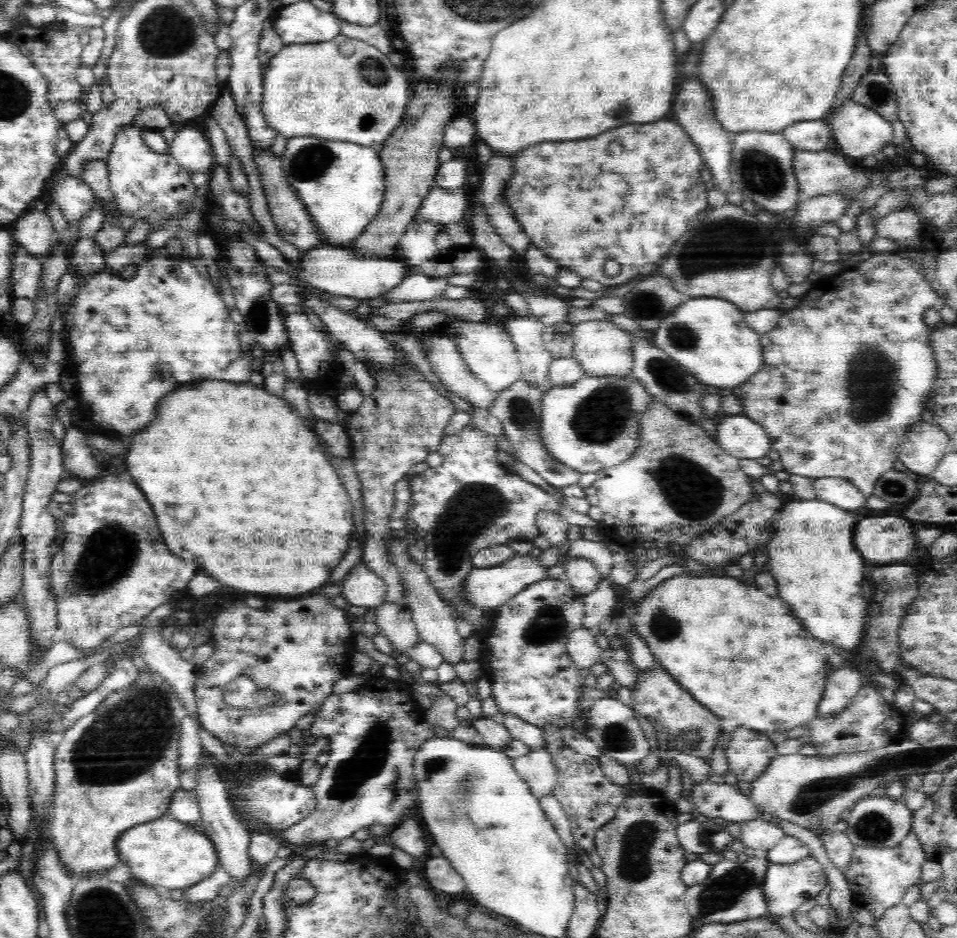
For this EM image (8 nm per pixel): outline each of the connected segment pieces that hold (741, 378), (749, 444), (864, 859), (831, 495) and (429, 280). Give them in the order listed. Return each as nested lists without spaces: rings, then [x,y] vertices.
[[[722,297],[692,298],[658,320],[650,342],[704,384],[732,388],[744,384],[763,365],[761,334],[748,327],[745,312]]]
[[[744,413],[717,418],[716,437],[722,449],[735,458],[759,459],[771,450],[771,438],[764,426]]]
[[[910,831],[899,845],[892,848],[855,846],[847,871],[842,876],[852,891],[852,900],[864,906],[878,921],[888,907],[902,903],[902,898],[910,886],[922,884],[920,875],[926,860],[927,855],[921,842],[916,833]]]
[[[846,478],[814,479],[816,499],[824,500],[842,508],[860,508],[864,506],[864,494]]]
[[[410,273],[396,288],[384,292],[390,304],[431,301],[444,298],[443,292],[448,283],[446,278],[436,278],[424,273]]]

